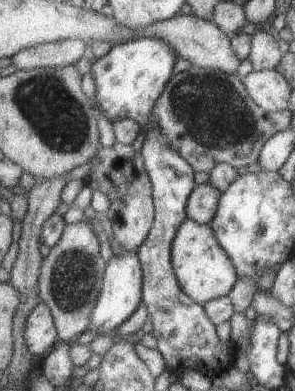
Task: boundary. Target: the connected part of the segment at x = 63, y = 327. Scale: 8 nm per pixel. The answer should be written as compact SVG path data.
M88 221L66 226L60 242L44 259L39 280L39 297L52 310L57 331L62 340L70 343L84 335L92 324L93 312L100 300L107 264L101 256L101 242Z

